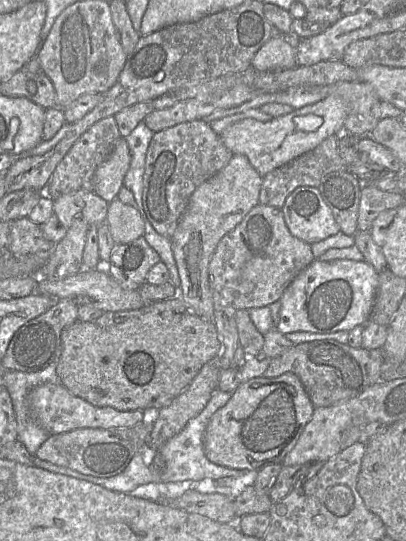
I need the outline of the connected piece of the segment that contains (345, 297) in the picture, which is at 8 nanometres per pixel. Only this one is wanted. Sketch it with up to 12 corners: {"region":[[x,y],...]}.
{"region":[[314,260],[285,289],[276,329],[335,333],[369,320],[378,273]]}

